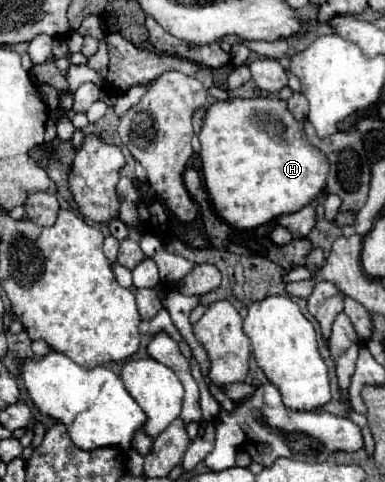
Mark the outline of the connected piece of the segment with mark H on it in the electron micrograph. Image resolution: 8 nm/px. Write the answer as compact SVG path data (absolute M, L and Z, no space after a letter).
M231 98L211 104L203 116L203 126L199 132L201 140L201 160L203 160L203 178L211 198L211 204L219 218L239 230L257 228L277 216L299 212L317 200L325 190L325 176L329 174L327 156L313 146L305 132L303 124L295 120L289 112L287 102L281 98Z

